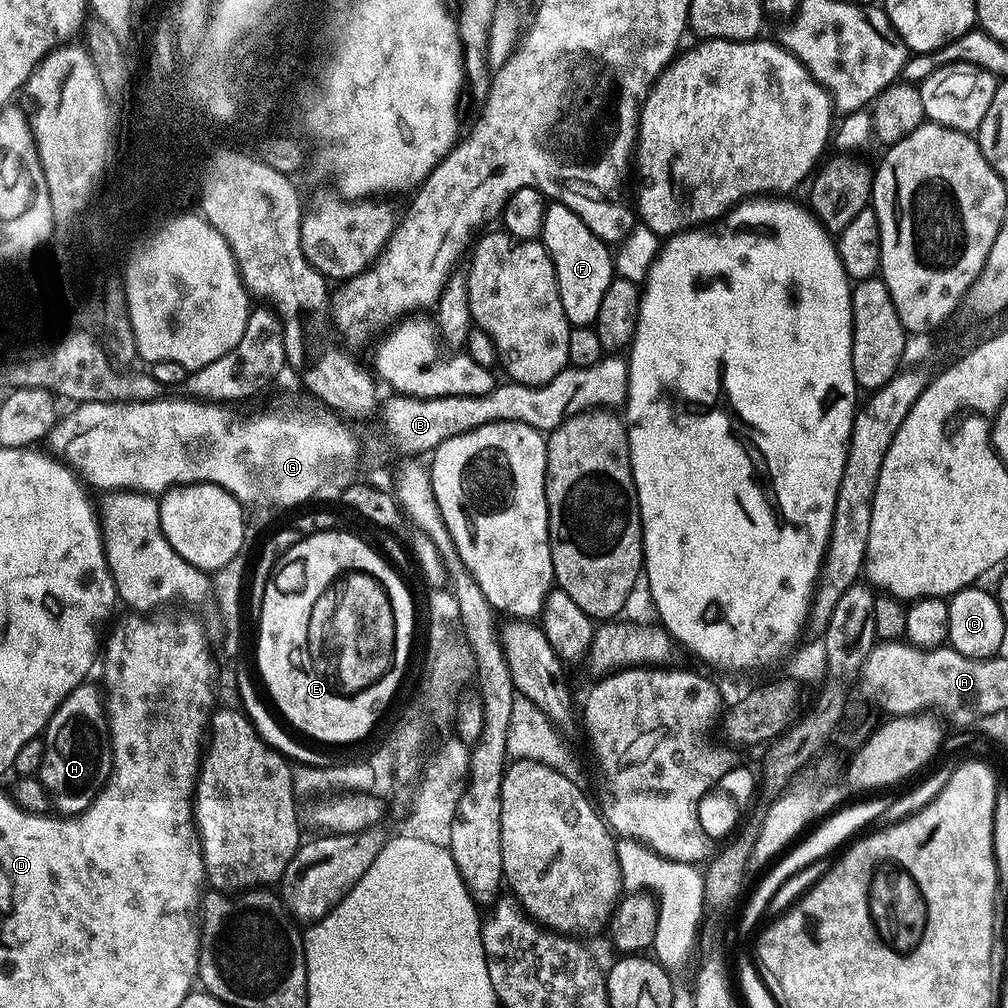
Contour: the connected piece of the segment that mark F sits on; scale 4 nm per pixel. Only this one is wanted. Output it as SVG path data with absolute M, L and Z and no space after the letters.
M555 202L548 204L544 215L542 243L554 262L558 298L562 298L562 310L566 310L568 323L578 328L595 325L606 286L610 286L614 278L614 256L609 245L599 240L574 210Z

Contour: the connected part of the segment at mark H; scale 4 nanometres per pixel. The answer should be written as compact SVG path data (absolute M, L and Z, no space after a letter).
M92 682L80 684L56 708L56 713L50 717L48 726L42 733L44 753L42 754L38 779L48 794L51 807L57 808L55 811L65 817L79 816L81 812L86 811L92 805L92 799L95 798L98 789L101 787L102 777L106 778L112 773L114 753L108 738L106 704L98 688L97 692Z

